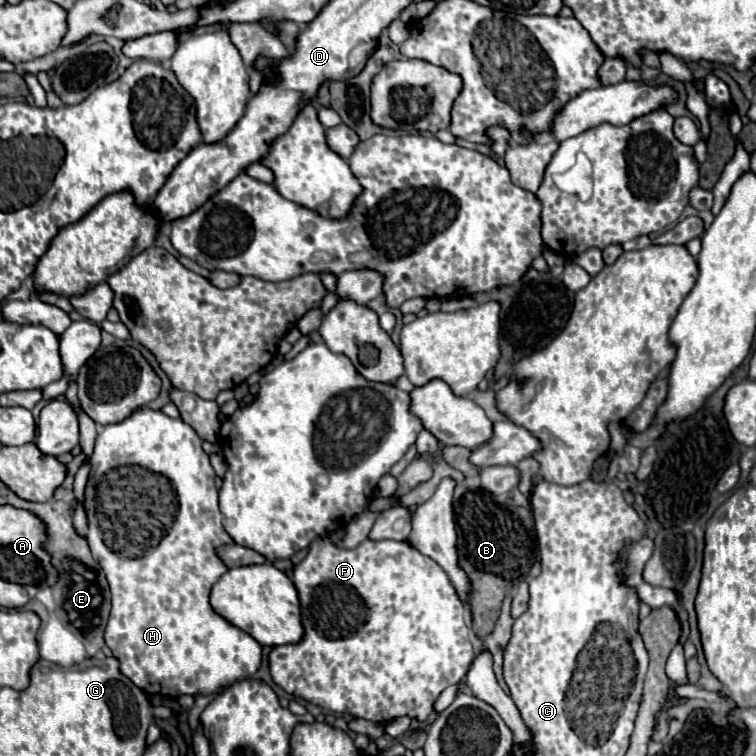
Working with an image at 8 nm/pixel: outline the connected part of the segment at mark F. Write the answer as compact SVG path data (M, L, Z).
M318 538L310 544L306 558L294 568L294 586L300 594L306 636L298 644L274 646L270 652L270 674L288 694L376 724L398 716L424 722L438 694L464 680L474 658L472 632L464 618L466 608L448 574L408 542L364 540L354 550L340 550L330 538Z

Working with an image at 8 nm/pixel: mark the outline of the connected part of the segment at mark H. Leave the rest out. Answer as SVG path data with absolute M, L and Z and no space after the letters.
M140 408L126 420L104 426L96 436L92 452L84 508L90 524L88 544L112 592L106 646L118 658L120 672L126 678L146 694L180 698L184 694L210 696L258 672L262 646L250 634L222 618L210 604L212 586L230 570L216 550L234 544L234 540L222 526L216 472L208 454L202 450L202 440L188 424L160 410Z

